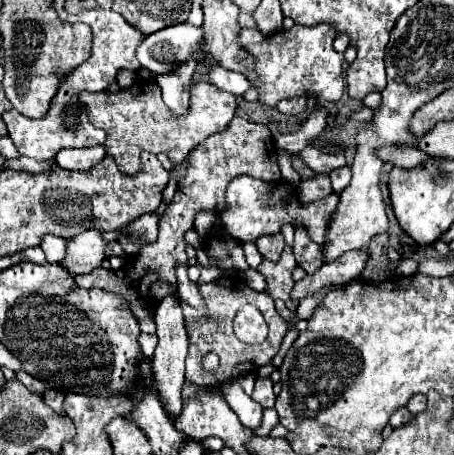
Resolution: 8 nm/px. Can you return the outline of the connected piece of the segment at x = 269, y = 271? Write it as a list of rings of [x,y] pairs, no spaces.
[[[285,247],[279,263],[263,261],[263,263],[259,265],[259,269],[257,269],[257,271],[263,273],[265,279],[267,279],[267,289],[265,289],[265,293],[269,293],[273,299],[283,299],[285,305],[287,305],[289,309],[293,309],[293,311],[295,311],[297,303],[293,303],[289,295],[291,295],[291,289],[293,289],[293,285],[295,285],[295,281],[293,281],[293,277],[291,277],[295,265],[297,265],[297,263],[295,263],[295,257],[293,257],[291,247]]]

